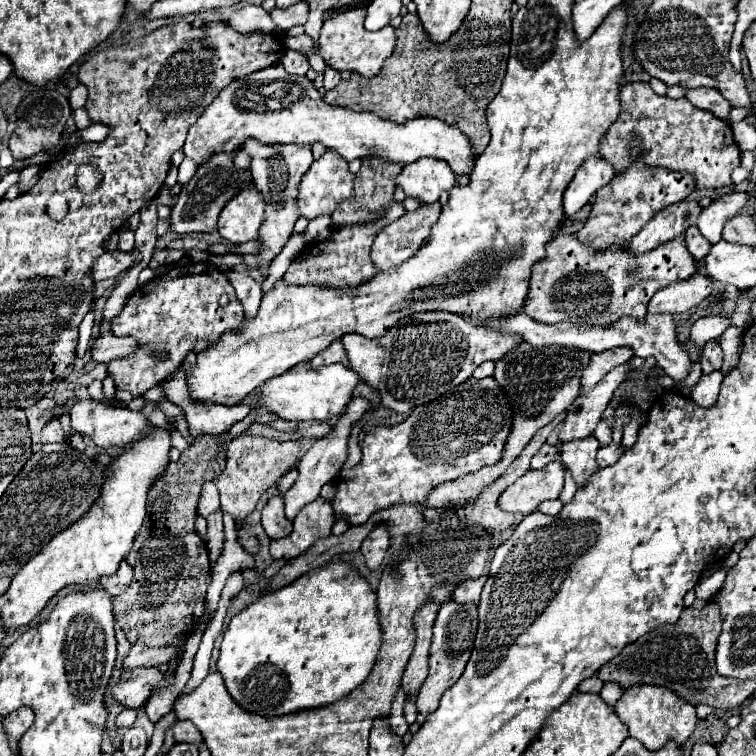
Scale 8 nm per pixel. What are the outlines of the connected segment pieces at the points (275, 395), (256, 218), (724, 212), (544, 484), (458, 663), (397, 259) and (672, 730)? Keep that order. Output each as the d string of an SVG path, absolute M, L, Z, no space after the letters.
M342 364L302 370L292 368L280 376L274 376L260 388L258 406L286 422L326 422L338 418L346 410L356 384L360 384L358 374Z
M254 186L242 190L232 198L218 220L218 232L230 244L244 244L256 240L258 228L264 218L264 198L256 192Z
M730 192L718 200L714 200L708 208L702 208L700 216L698 216L698 230L702 232L702 236L706 240L710 240L712 244L716 244L722 238L722 226L724 222L734 216L742 206L746 206L748 202L748 194L744 192Z
M550 462L542 470L528 470L520 480L510 484L498 498L498 504L506 512L530 514L540 502L556 500L564 484L564 466L560 462Z
M454 600L442 604L438 618L434 622L434 636L430 648L430 674L424 680L416 698L416 706L422 716L430 716L432 712L436 712L440 696L462 676L472 652L476 628L478 628L478 604L456 604Z
M440 202L424 204L416 212L404 212L396 222L384 228L372 246L372 260L378 270L390 270L406 262L424 244L430 228L442 212Z
M634 686L624 690L616 704L618 718L628 726L632 738L640 740L648 750L660 750L666 742L674 740L680 748L690 738L696 726L696 708L662 686Z

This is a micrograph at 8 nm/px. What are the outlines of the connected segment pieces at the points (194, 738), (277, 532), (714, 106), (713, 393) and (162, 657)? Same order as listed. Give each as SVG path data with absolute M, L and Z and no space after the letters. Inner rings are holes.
M188 720L186 722L176 722L172 726L172 732L174 732L176 742L186 742L186 744L196 744L196 746L200 746L204 742L202 736L200 736L200 732Z
M276 494L274 498L270 498L266 502L266 506L262 510L262 526L272 540L284 538L292 532L292 522L288 522L286 516L284 516L282 494Z
M694 88L694 90L686 90L684 96L690 104L694 104L696 108L714 112L714 116L718 116L720 120L728 120L730 114L730 104L728 100L716 90L716 88Z
M720 372L702 376L696 388L692 388L692 400L702 408L712 408L712 404L716 404L718 394L720 394L720 382L722 382Z
M134 644L128 652L128 656L122 662L122 670L132 670L132 668L150 668L150 666L162 666L170 658L178 654L176 648L148 648L142 644Z

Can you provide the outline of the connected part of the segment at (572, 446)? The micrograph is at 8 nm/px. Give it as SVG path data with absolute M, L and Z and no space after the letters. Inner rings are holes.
M588 436L584 440L574 440L574 442L566 442L560 448L560 456L562 462L566 464L566 468L572 472L574 480L578 486L586 486L588 478L592 474L596 474L598 464L596 464L596 452L598 452L600 444L594 436Z

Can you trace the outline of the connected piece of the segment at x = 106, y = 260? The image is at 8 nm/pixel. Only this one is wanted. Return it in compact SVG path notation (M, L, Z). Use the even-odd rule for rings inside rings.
M120 250L104 252L96 264L90 268L90 276L94 280L106 280L106 278L116 278L122 272L126 272L132 266L132 254L124 254Z

